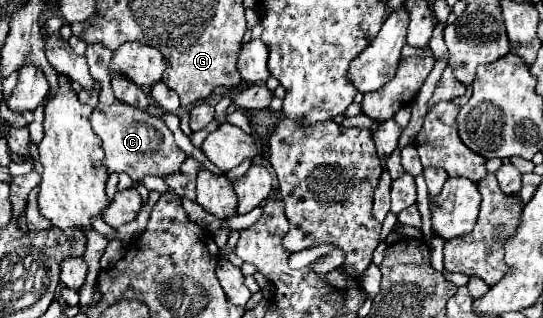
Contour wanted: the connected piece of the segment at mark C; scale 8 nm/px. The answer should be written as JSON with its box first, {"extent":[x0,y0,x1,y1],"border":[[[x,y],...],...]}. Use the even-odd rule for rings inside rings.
{"extent":[91,81,187,181],"border":[[[105,81],[99,93],[99,105],[91,113],[91,127],[101,139],[101,147],[105,151],[103,165],[111,173],[127,173],[133,181],[141,181],[145,175],[173,175],[179,173],[187,155],[175,145],[171,129],[165,125],[161,117],[151,117],[149,113],[123,105],[115,101],[113,91],[109,93],[111,83]]]}

